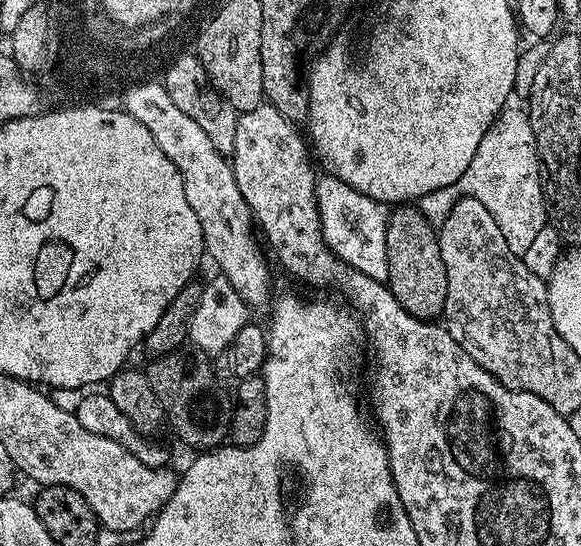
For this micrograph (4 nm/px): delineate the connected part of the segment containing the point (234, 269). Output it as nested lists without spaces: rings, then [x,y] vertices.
[[[159,81],[144,82],[141,86],[130,87],[124,94],[122,106],[127,114],[134,116],[152,133],[164,155],[172,161],[174,168],[178,168],[178,172],[182,176],[186,200],[190,204],[190,208],[194,208],[194,216],[198,216],[198,224],[202,224],[202,236],[207,257],[209,259],[212,257],[216,261],[216,266],[220,269],[217,271],[223,278],[230,280],[230,284],[234,284],[234,292],[238,292],[238,296],[242,296],[242,300],[248,307],[256,308],[256,306],[264,305],[267,307],[269,305],[268,262],[264,259],[259,244],[252,239],[252,226],[254,230],[252,211],[249,210],[242,192],[238,192],[238,184],[234,180],[229,159],[220,154],[218,148],[214,148],[214,144],[210,144],[206,132],[202,132],[202,128],[198,128],[198,124],[194,124],[194,120],[190,120],[190,116],[186,116],[186,112],[182,112],[176,107],[174,100],[170,100],[166,88]]]

